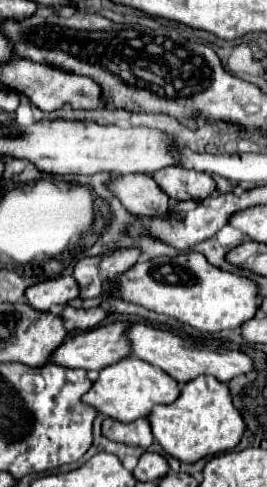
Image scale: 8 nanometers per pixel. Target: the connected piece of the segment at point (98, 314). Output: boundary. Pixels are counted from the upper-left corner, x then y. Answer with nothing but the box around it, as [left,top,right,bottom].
[61,306,105,332]

